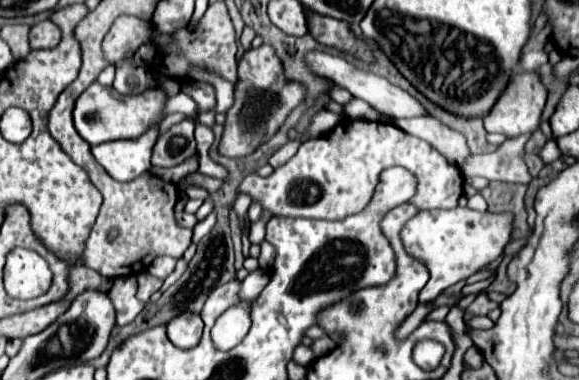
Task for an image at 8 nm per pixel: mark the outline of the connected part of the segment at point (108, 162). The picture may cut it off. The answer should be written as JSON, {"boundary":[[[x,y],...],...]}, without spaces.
{"boundary":[[[151,127],[143,137],[131,141],[111,141],[95,145],[91,151],[97,163],[117,181],[133,181],[151,167],[151,151],[157,141],[159,127]]]}

